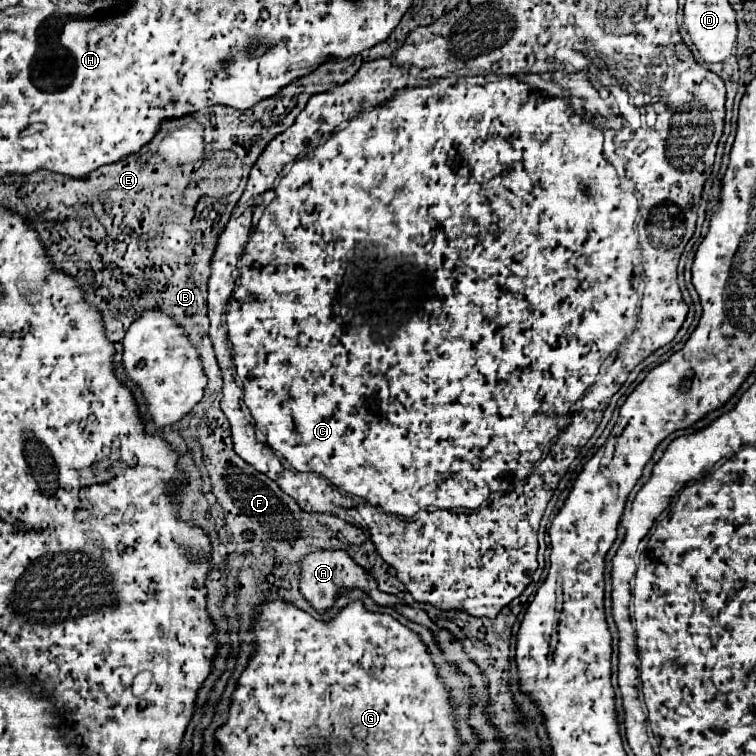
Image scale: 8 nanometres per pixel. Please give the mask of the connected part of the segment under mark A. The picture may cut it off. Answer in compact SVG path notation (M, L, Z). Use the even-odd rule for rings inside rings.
M315 550L315 552L311 552L311 554L301 558L299 570L301 570L301 574L299 574L299 590L317 612L325 612L327 608L331 608L331 604L333 604L333 600L337 596L337 590L343 588L343 586L347 586L347 588L355 588L357 586L357 588L369 592L375 598L377 604L393 606L399 614L403 614L407 608L411 608L401 598L397 598L395 594L379 592L373 576L369 572L363 574L363 568L359 564L355 564L345 550Z

